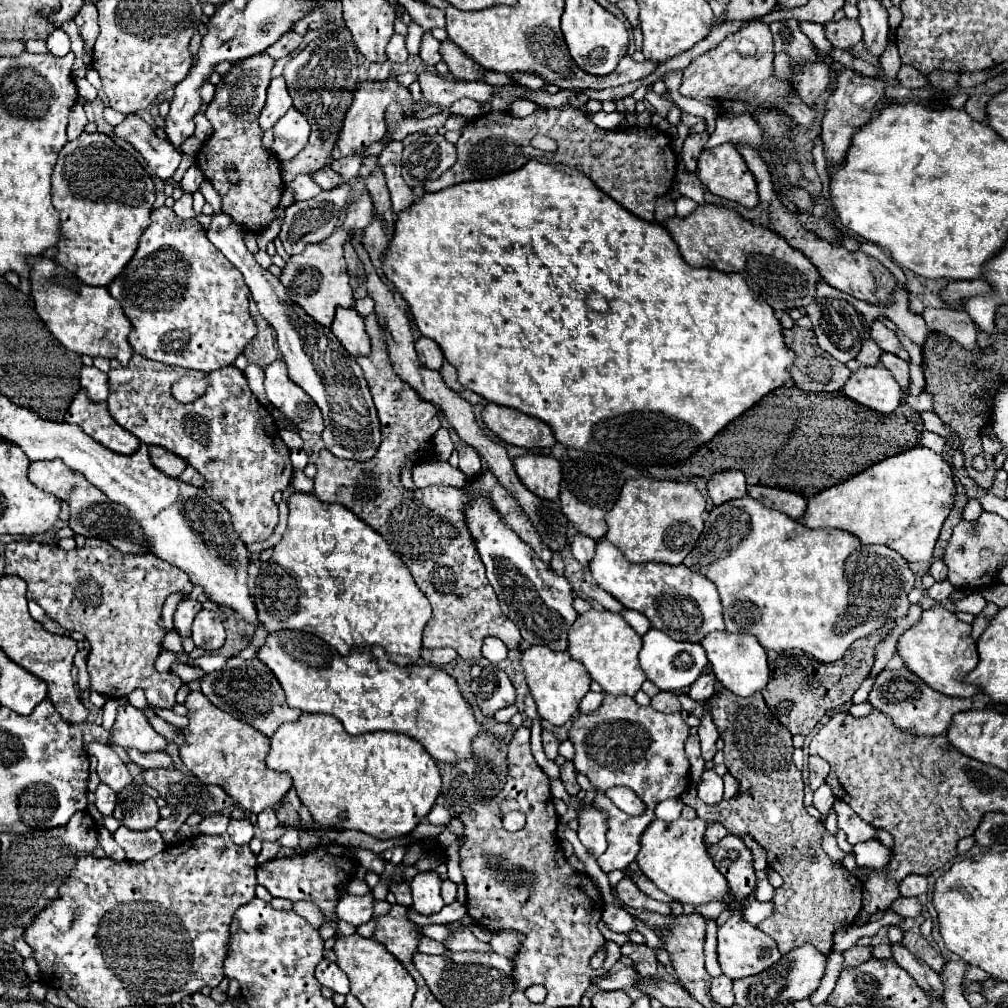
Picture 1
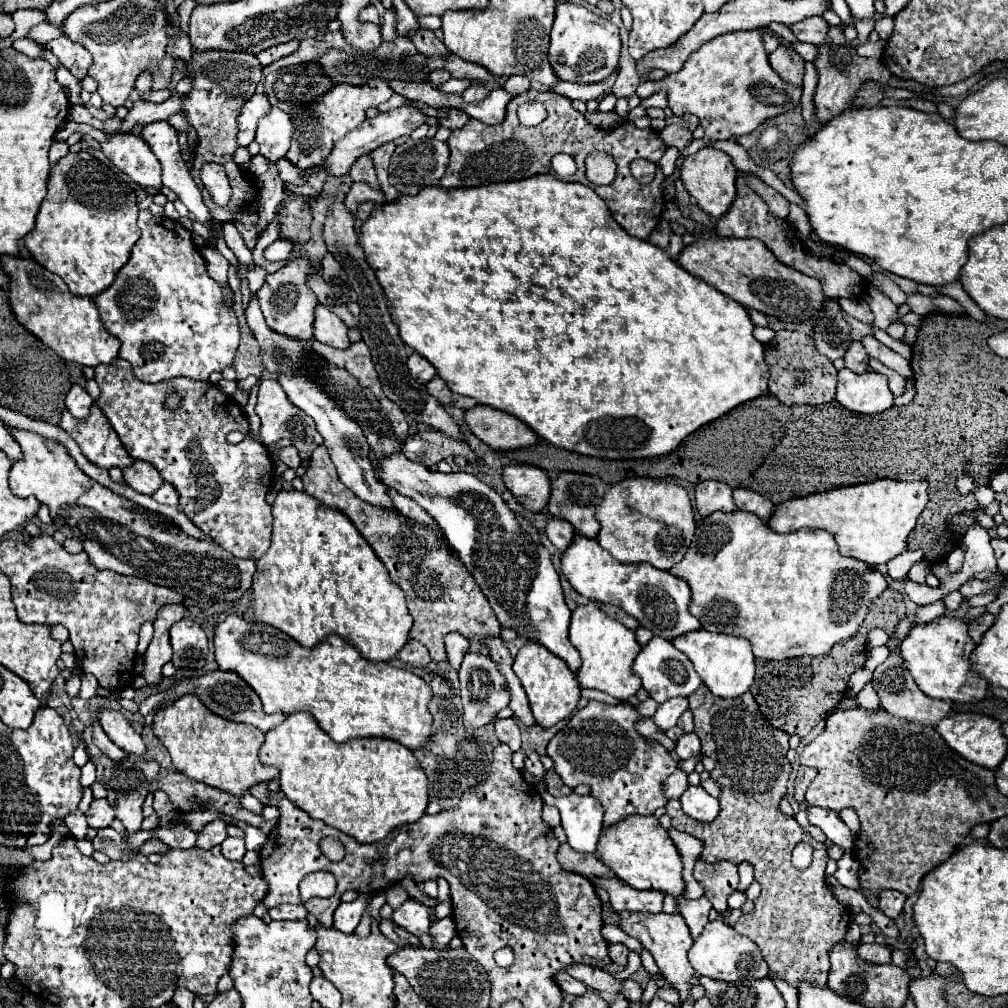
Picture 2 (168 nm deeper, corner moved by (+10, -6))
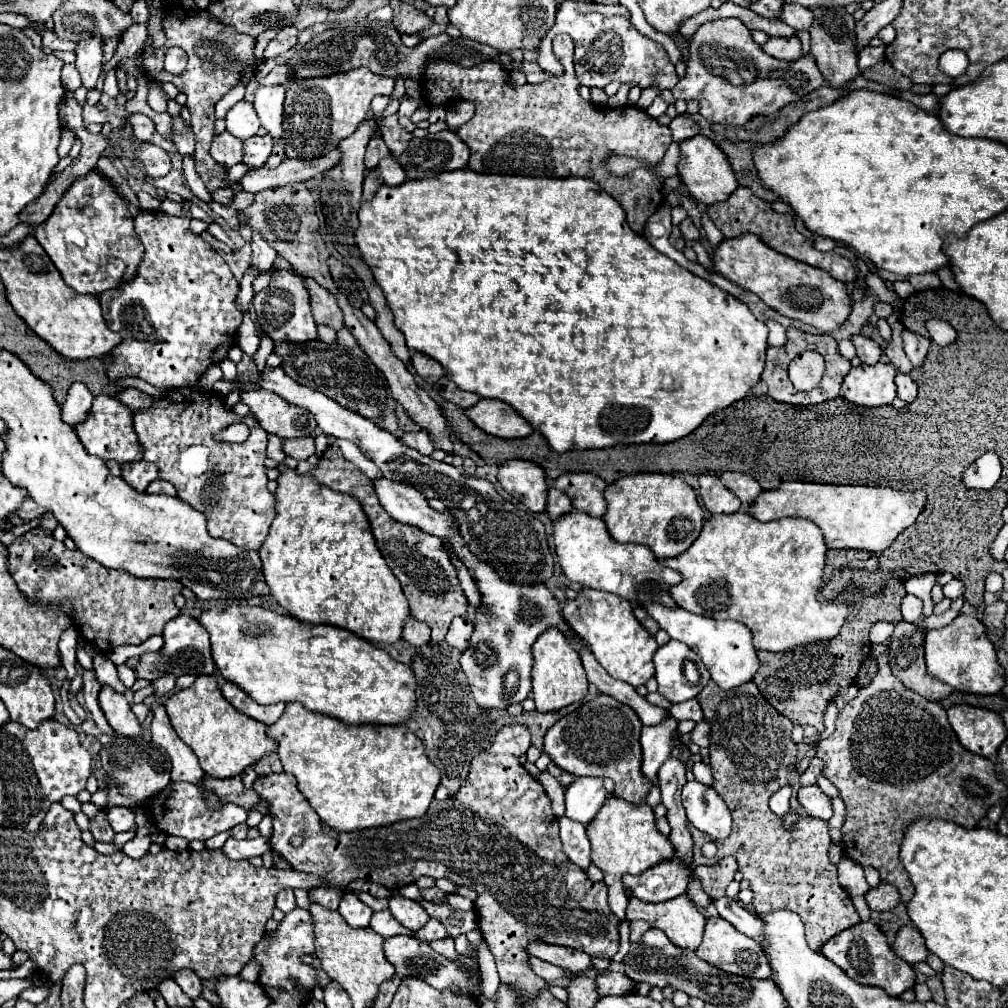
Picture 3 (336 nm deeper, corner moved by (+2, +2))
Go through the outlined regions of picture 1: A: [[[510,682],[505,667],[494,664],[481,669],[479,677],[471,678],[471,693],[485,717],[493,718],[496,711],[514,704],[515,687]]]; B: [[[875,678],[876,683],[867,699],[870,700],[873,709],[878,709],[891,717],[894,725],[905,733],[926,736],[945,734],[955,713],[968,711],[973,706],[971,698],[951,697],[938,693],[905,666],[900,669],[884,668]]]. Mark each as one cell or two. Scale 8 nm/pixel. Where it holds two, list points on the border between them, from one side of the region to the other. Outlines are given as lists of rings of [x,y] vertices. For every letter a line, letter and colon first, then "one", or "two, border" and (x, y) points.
A: one
B: one

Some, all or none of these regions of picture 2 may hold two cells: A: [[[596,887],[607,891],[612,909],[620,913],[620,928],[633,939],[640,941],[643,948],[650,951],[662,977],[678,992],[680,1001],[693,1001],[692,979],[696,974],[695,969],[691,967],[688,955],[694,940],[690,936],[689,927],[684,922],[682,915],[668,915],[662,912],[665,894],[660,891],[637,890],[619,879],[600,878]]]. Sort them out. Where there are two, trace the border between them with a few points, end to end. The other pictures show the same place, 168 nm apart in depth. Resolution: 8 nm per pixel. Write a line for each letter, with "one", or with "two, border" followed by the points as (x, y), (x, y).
A: two, border (661, 912), (623, 910), (620, 913)

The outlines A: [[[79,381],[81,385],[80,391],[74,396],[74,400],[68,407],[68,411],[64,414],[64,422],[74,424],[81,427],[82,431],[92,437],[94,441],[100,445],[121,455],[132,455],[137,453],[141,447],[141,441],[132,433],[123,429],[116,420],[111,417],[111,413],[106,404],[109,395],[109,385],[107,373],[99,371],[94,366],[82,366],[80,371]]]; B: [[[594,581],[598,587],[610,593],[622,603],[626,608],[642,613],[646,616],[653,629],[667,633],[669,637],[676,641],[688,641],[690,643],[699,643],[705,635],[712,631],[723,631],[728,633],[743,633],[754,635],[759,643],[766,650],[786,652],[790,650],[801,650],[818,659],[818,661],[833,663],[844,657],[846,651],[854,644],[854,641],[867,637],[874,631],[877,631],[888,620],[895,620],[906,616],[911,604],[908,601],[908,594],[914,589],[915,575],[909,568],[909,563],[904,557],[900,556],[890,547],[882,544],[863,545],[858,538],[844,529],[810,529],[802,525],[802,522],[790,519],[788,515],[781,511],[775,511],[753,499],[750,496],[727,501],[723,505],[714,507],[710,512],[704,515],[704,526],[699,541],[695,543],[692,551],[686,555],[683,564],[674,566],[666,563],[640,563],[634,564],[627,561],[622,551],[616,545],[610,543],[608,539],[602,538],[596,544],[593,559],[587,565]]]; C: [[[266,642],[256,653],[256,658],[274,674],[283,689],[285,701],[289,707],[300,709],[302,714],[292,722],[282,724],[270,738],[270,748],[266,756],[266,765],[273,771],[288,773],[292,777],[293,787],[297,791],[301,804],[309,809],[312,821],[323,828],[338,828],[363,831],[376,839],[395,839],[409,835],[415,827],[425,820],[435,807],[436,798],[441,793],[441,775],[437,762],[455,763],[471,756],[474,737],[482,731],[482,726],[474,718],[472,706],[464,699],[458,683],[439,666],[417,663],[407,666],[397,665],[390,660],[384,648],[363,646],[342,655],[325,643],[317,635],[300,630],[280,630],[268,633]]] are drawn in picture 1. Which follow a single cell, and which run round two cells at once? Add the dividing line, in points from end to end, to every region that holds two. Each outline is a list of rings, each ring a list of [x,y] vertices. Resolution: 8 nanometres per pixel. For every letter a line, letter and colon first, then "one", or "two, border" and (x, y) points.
A: two, border (81, 389), (85, 390), (85, 395), (89, 400), (94, 402), (105, 400)
B: two, border (682, 564), (705, 576), (716, 588), (725, 629)
C: two, border (302, 713), (332, 714), (351, 734), (375, 730), (407, 734), (415, 738), (436, 762)

